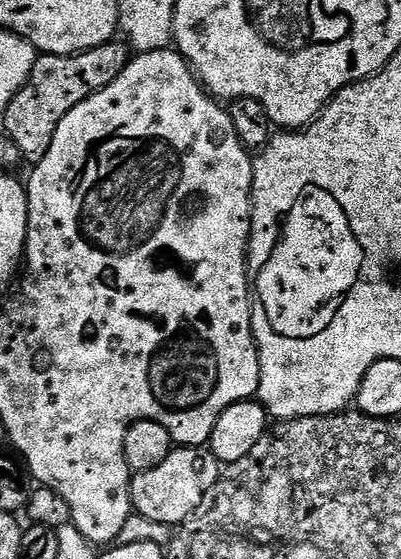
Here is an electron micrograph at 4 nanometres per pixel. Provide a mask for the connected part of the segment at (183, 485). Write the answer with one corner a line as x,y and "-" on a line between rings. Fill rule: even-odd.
174,448
156,468
137,471
131,477
130,500
138,516
174,528
203,506
219,477
220,463
209,449

